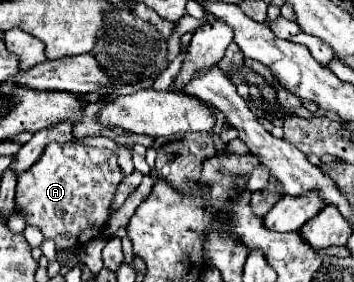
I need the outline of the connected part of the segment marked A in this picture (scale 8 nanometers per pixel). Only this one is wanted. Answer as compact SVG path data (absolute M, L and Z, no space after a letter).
M50 143L46 145L42 157L22 175L18 175L16 205L26 213L26 223L36 225L44 233L44 237L54 239L58 249L80 247L100 235L100 231L104 229L110 217L110 201L120 181L122 169L118 165L118 157L110 149L88 147L82 143Z

